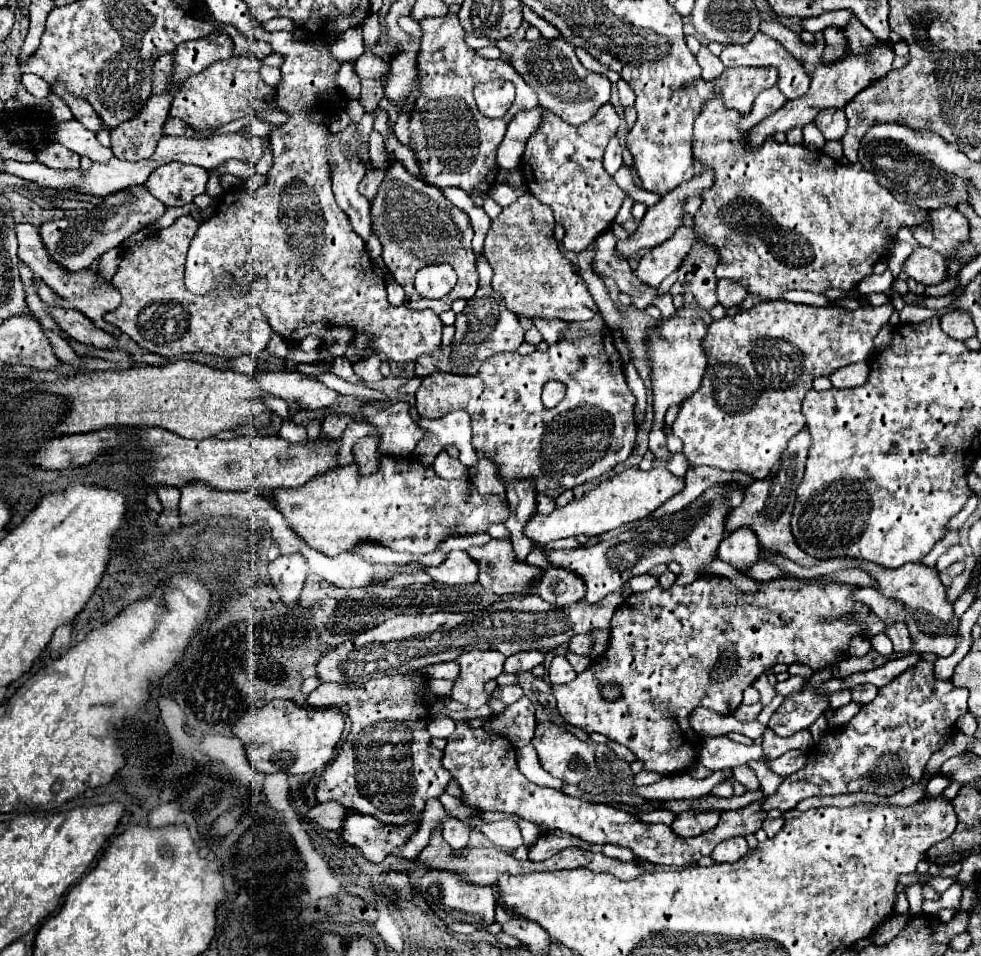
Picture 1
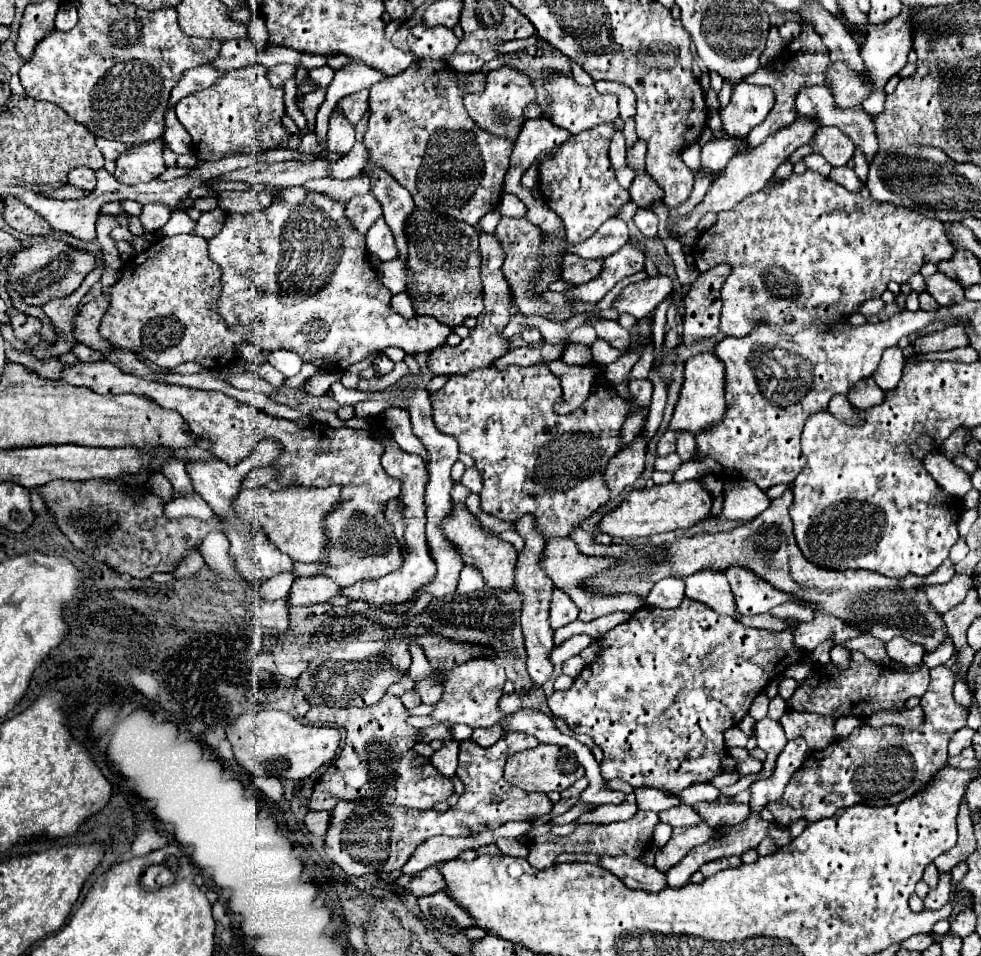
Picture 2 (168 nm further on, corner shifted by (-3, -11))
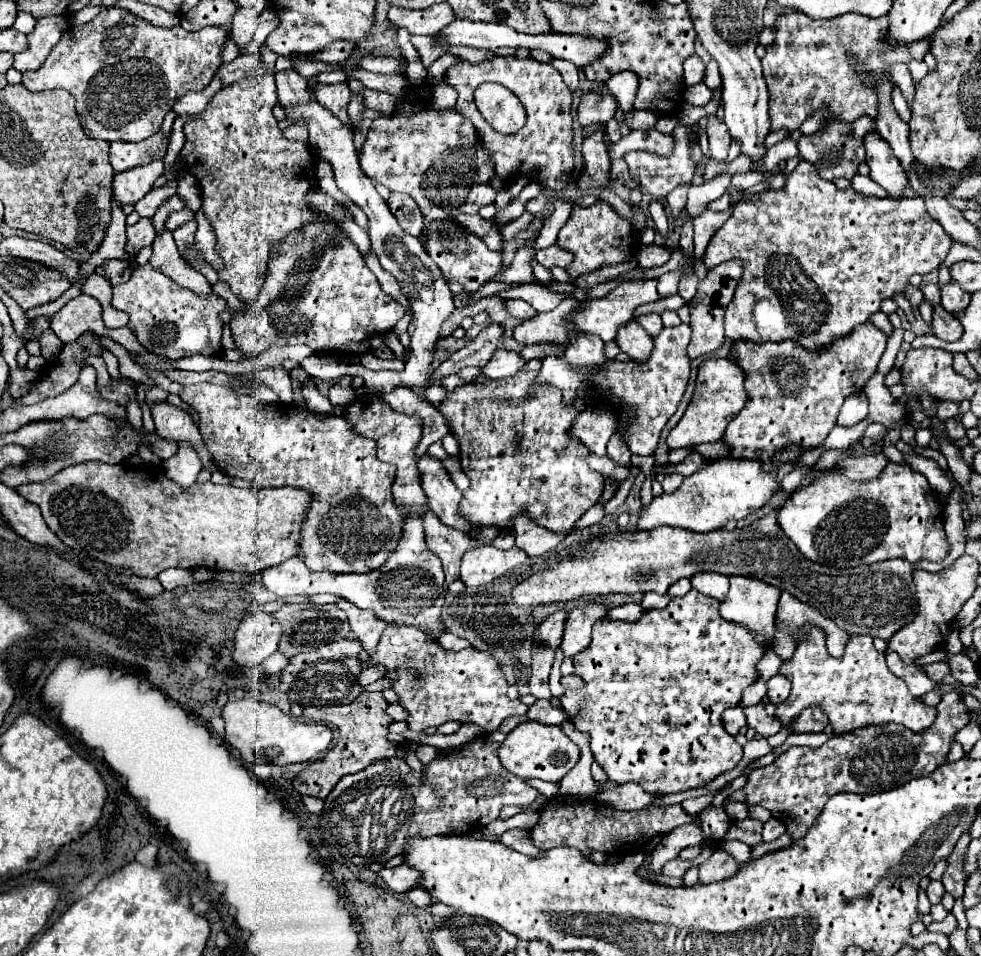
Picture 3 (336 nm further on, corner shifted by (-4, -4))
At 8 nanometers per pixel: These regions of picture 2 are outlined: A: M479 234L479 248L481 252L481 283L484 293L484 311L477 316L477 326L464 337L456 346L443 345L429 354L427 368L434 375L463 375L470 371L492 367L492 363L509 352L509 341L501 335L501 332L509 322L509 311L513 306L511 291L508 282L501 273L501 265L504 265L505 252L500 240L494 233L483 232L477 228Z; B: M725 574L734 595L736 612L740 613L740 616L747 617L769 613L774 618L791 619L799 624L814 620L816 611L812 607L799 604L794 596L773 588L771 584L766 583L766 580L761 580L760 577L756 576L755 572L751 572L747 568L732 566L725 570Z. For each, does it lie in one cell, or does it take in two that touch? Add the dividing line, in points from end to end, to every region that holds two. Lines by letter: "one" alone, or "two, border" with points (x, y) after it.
A: one
B: two, border (795, 601), (786, 600), (774, 606), (768, 612)

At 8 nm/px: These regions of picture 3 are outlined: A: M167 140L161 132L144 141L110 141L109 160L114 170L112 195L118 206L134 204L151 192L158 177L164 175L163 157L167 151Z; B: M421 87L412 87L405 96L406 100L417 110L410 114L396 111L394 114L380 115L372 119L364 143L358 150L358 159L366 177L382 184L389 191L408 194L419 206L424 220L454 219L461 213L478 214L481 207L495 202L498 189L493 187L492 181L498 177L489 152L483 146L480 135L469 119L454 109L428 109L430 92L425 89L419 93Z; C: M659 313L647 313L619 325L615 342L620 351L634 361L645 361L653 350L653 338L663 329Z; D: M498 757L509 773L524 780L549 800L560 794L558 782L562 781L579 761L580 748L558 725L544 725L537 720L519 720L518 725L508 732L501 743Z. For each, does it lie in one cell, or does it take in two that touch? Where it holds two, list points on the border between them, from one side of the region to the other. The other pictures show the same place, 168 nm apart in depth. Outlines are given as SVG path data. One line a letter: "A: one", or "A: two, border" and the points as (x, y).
A: two, border (162, 159), (157, 158), (148, 163), (114, 172)
B: one
C: two, border (636, 319), (636, 322), (652, 338)
D: two, border (524, 780), (526, 778), (541, 778), (545, 781), (557, 782)

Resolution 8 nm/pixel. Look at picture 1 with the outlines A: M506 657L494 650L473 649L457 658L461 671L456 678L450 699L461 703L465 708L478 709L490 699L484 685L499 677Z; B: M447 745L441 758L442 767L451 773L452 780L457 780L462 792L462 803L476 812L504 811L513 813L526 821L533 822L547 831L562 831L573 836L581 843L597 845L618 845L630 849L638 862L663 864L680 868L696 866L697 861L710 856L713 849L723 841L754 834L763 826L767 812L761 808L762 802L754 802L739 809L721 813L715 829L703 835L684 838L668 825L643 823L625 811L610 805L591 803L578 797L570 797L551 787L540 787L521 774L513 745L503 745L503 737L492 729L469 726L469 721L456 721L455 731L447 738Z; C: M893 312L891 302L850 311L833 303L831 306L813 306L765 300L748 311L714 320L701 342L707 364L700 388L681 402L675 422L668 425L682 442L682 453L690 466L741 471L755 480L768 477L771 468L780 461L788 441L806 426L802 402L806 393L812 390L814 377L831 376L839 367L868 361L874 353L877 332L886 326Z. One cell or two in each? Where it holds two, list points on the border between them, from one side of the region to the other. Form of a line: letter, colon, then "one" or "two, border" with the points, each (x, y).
A: one
B: one
C: one

